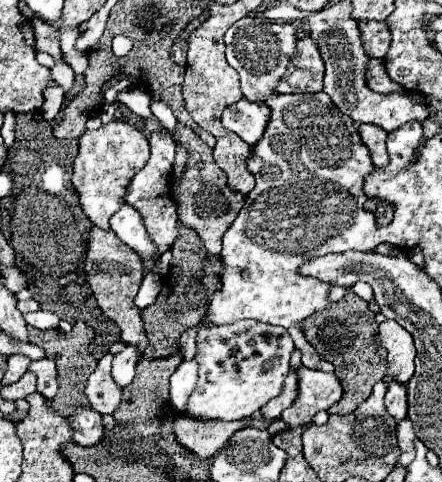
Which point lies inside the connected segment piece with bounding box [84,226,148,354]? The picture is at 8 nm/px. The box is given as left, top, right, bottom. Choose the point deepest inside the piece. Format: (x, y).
(113, 271)

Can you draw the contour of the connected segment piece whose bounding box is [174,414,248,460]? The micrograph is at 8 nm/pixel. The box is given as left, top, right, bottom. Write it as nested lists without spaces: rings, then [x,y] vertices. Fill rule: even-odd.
[[[184,416],[174,418],[174,434],[180,446],[184,446],[188,452],[198,456],[200,460],[212,458],[228,440],[230,434],[248,426],[248,420],[232,420],[232,422],[216,422],[216,424],[192,424],[192,420]]]

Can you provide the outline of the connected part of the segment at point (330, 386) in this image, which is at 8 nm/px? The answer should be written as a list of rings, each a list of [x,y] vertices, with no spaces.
[[[306,366],[296,368],[298,374],[298,396],[292,406],[282,414],[282,420],[292,426],[306,426],[312,422],[314,414],[328,410],[342,396],[340,380],[334,374],[312,370]]]

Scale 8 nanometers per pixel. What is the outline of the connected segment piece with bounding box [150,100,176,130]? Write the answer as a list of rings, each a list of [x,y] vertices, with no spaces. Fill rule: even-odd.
[[[156,100],[156,102],[150,104],[150,110],[152,110],[152,114],[154,114],[168,130],[172,130],[172,128],[176,126],[176,118],[174,118],[174,114],[172,114],[172,110],[168,108],[166,102]]]

